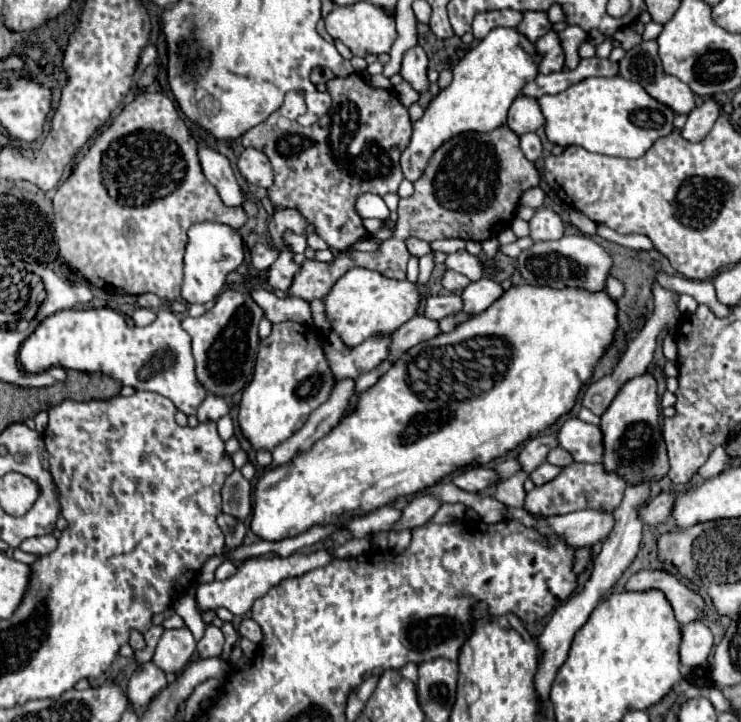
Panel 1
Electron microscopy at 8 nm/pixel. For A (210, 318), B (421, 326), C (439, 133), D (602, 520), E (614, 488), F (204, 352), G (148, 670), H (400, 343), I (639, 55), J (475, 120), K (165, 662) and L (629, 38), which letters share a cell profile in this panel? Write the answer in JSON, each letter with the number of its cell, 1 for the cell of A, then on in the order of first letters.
{"A":1,"B":2,"C":3,"D":4,"E":5,"F":1,"G":6,"H":2,"I":7,"J":3,"K":8,"L":9}

